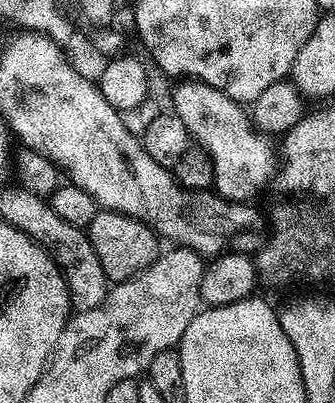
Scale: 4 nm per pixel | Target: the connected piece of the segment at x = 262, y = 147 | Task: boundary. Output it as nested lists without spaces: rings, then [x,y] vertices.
[[[183,81],[176,87],[179,88],[171,95],[173,113],[211,160],[214,194],[229,203],[254,200],[254,195],[277,171],[272,140],[259,130],[250,114],[225,93],[198,81]]]

